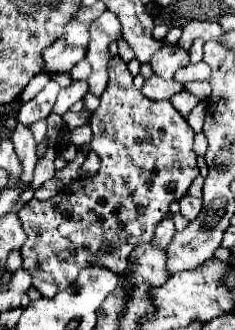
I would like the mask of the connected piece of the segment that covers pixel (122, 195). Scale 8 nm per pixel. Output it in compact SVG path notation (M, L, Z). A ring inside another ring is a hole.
M119 57L109 61L107 89L103 91L101 105L93 113L89 125L93 129L93 151L101 157L99 171L93 177L85 177L63 189L47 201L31 199L19 211L23 229L27 233L27 243L21 249L23 269L31 273L33 287L43 297L53 297L57 291L67 289L67 285L75 281L75 273L79 273L79 269L83 269L83 265L87 265L87 261L91 261L91 257L95 257L101 247L105 247L103 241L119 241L119 251L109 255L103 253L103 261L107 261L107 265L111 265L111 269L121 275L127 267L127 253L131 253L135 245L153 239L157 223L169 213L169 203L179 201L199 173L197 155L193 153L193 131L185 119L179 115L179 111L175 111L175 107L171 107L169 101L151 101L143 97L143 93L133 85L127 63L123 63ZM123 225L127 225L129 231L127 239L121 239Z

